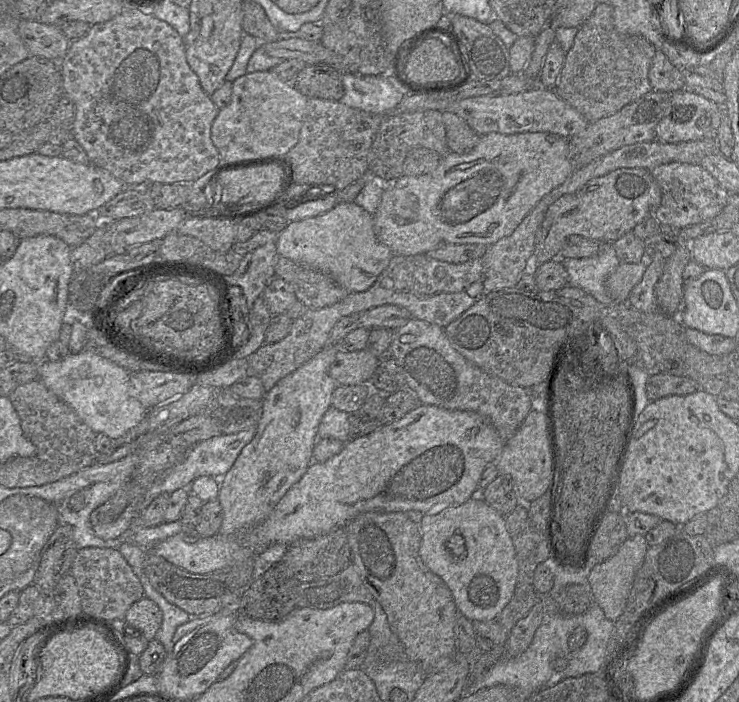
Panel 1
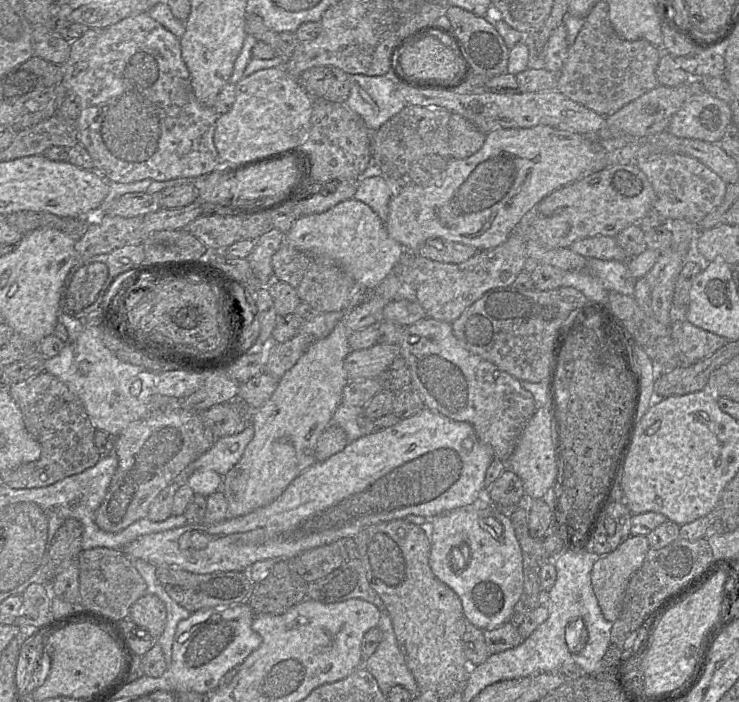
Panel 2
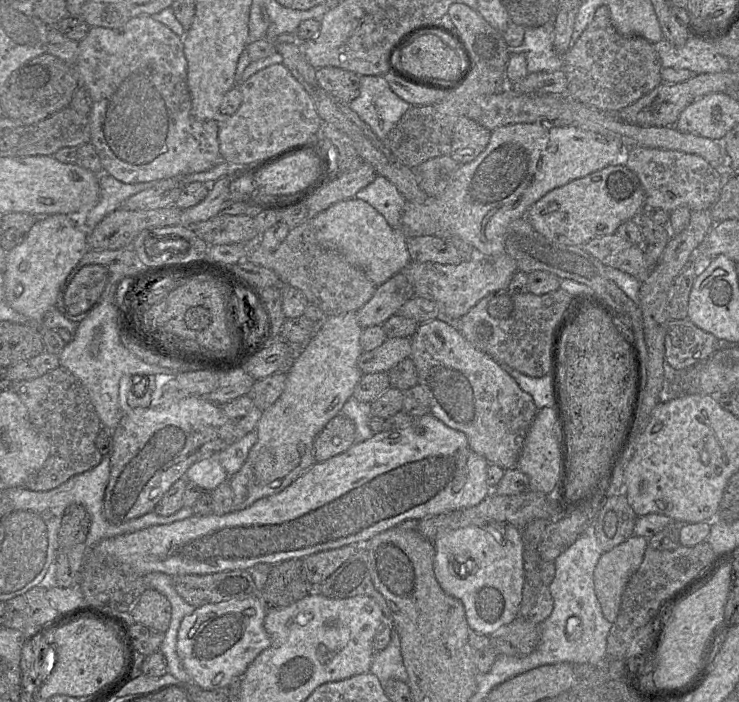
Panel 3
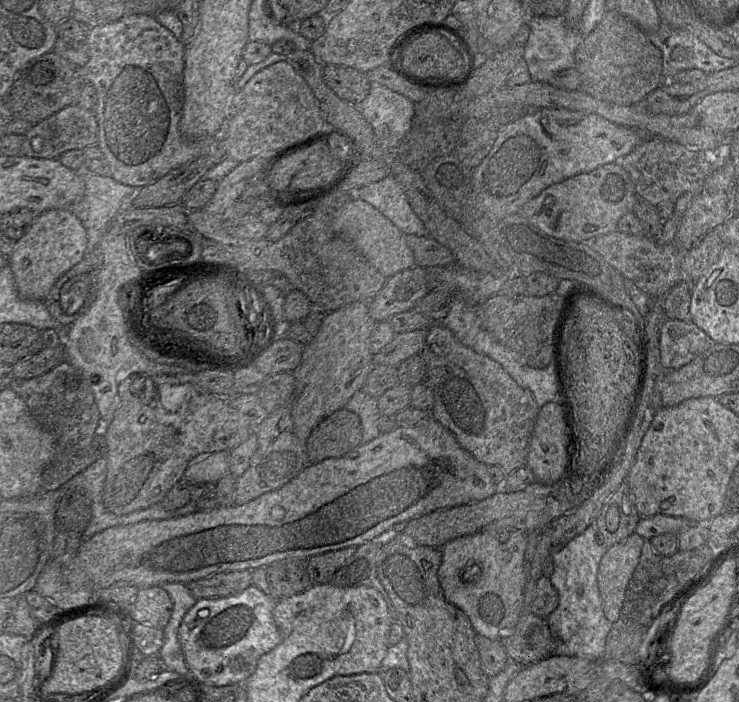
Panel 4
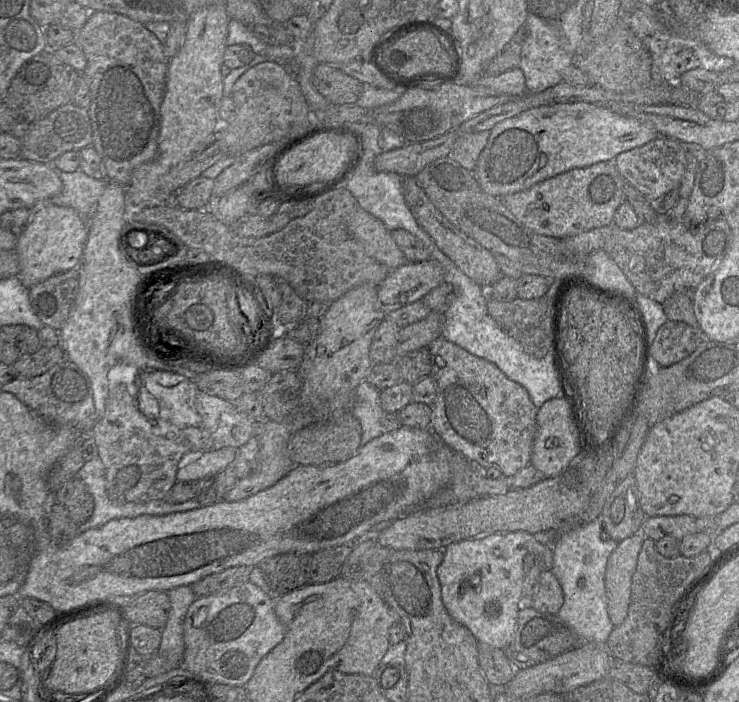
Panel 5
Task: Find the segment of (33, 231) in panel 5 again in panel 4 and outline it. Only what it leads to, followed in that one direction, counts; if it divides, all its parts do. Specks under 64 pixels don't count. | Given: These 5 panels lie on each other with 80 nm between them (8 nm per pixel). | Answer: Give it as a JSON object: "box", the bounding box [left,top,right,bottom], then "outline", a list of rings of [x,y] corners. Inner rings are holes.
{"box":[8,209,87,301],"outline":[[[69,209],[36,213],[26,233],[8,247],[8,263],[20,297],[44,301],[55,282],[83,259],[87,243],[82,222]]]}

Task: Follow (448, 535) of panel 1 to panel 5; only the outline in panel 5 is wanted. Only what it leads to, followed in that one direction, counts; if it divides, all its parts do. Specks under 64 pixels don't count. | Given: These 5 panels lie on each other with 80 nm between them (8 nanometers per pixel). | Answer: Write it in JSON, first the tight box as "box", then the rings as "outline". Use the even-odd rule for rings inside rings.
{"box":[437,531,553,649],"outline":[[[524,531],[493,533],[479,539],[471,538],[454,542],[440,550],[443,550],[444,558],[437,568],[437,577],[447,612],[455,621],[465,626],[478,643],[505,649],[515,634],[517,618],[522,606],[523,559],[528,553],[534,554],[536,564],[542,572],[549,563],[549,558],[553,558],[552,546],[547,536]]]}

